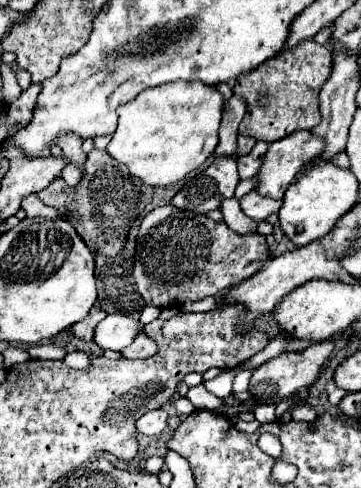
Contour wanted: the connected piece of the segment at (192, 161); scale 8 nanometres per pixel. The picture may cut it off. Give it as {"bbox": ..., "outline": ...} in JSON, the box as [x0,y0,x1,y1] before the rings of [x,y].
{"bbox":[108,82,224,186],"outline":[[[172,82],[156,88],[148,88],[138,94],[136,100],[118,108],[118,128],[108,144],[108,154],[126,164],[134,178],[140,178],[148,186],[168,186],[182,180],[188,172],[204,164],[204,160],[214,152],[218,144],[218,128],[222,114],[224,98],[212,90],[212,86],[204,86],[202,82]]]}

